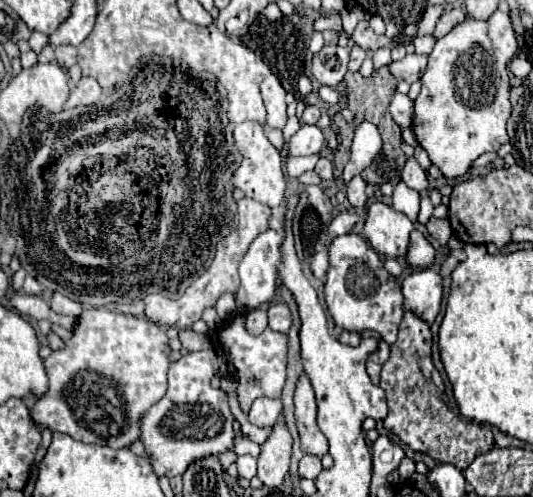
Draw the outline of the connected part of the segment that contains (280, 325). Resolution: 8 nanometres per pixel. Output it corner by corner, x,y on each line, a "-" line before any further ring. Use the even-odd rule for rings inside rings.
279,302
279,304
273,304
269,310
269,328
275,330
275,332
283,332
287,334
291,330
291,312
289,312
289,306
285,302

